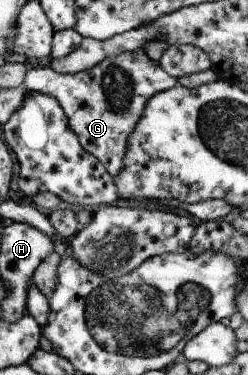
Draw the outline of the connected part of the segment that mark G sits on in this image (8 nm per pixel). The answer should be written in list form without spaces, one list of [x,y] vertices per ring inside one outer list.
[[[138,49],[134,53],[118,53],[114,57],[106,57],[91,69],[74,74],[58,74],[48,66],[38,68],[29,64],[22,87],[54,97],[67,119],[69,129],[75,134],[82,149],[90,153],[90,156],[93,156],[110,176],[116,177],[122,171],[126,141],[130,137],[130,131],[136,127],[136,121],[142,115],[146,101],[152,95],[170,89],[175,84],[176,78],[164,73],[157,62],[152,62],[145,55],[143,49]]]

